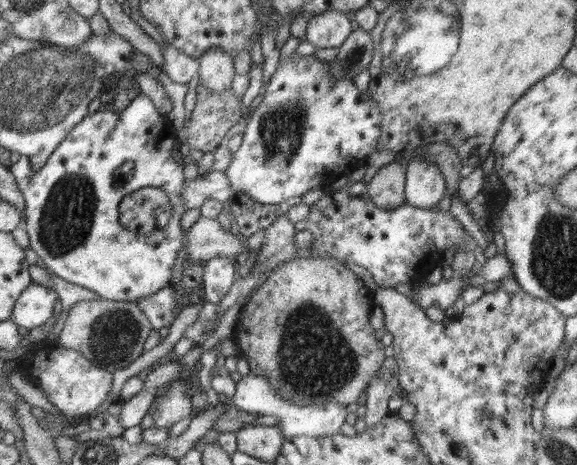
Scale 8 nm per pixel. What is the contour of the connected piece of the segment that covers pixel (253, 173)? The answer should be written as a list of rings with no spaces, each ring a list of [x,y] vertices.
[[[291,55],[278,64],[275,73],[272,74],[265,86],[263,100],[261,100],[261,103],[252,112],[248,120],[247,129],[243,133],[242,143],[239,149],[235,153],[232,153],[231,164],[225,172],[227,180],[229,180],[229,186],[231,186],[233,192],[239,192],[241,190],[241,192],[245,192],[253,200],[266,205],[277,204],[296,196],[301,197],[312,189],[319,187],[329,188],[338,178],[349,175],[357,166],[366,160],[368,155],[371,155],[376,150],[378,139],[381,136],[382,123],[381,111],[377,102],[368,95],[368,90],[359,90],[358,86],[354,83],[354,79],[336,81],[336,78],[333,78],[333,75],[328,71],[328,65],[327,62],[315,59],[313,55],[299,58]]]

